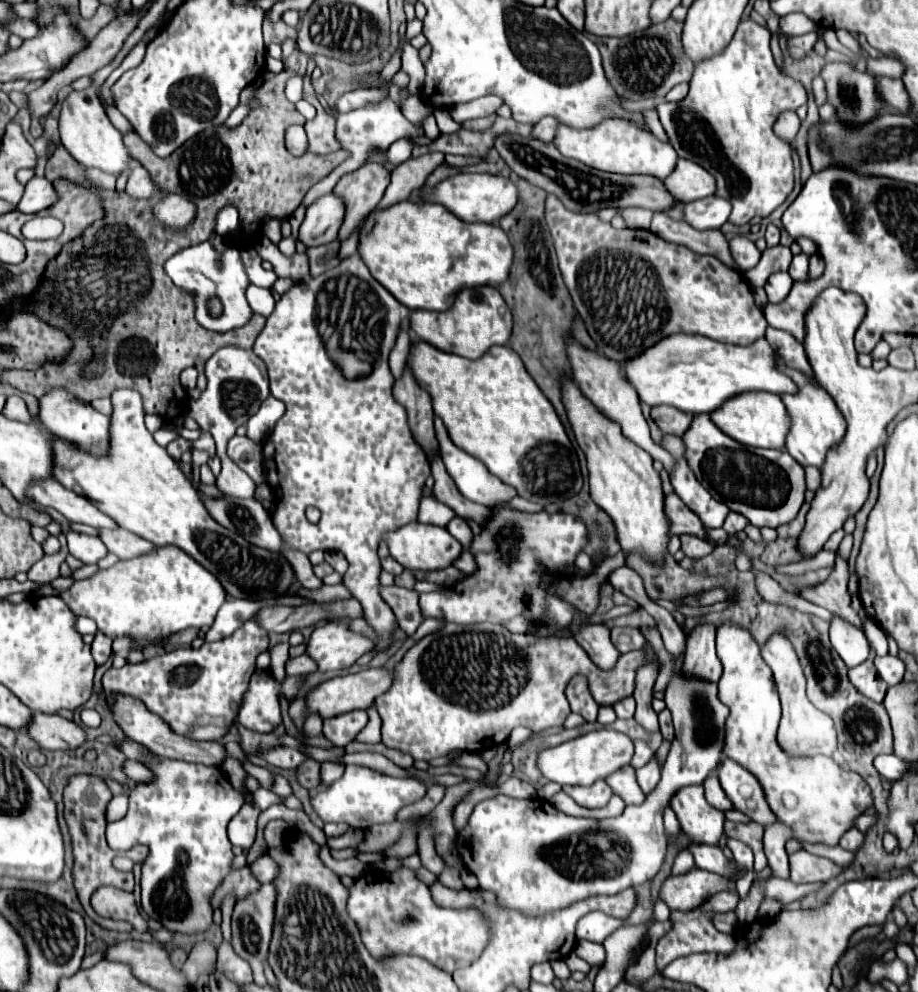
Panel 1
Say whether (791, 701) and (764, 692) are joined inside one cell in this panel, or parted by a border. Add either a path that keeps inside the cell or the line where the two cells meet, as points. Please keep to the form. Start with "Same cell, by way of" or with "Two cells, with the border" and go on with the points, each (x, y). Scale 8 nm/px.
Two cells, with the border (761, 646), (762, 657), (771, 669), (781, 701), (781, 721), (777, 730), (777, 742), (782, 751), (792, 756)

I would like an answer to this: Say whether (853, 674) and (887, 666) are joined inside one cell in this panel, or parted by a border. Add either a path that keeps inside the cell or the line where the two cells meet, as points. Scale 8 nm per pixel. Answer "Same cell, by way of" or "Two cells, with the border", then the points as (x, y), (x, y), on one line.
Two cells, with the border (873, 657), (873, 662), (876, 666), (877, 672), (879, 673), (879, 678), (882, 678), (883, 682), (887, 683), (887, 688)

